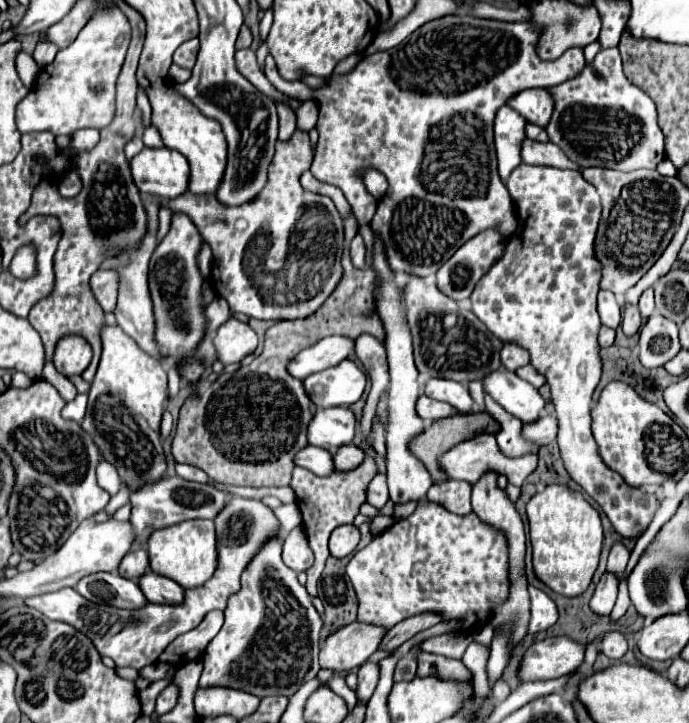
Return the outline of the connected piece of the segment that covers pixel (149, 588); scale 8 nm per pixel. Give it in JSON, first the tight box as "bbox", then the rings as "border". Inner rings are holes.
{"bbox":[138,570,182,602],"border":[[[152,570],[140,576],[138,586],[148,602],[182,602],[182,588],[174,580]]]}

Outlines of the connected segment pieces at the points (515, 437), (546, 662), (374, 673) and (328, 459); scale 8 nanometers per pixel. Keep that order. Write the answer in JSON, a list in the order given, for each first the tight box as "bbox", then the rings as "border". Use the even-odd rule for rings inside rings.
[{"bbox":[486,394,528,456],"border":[[[486,394],[486,412],[490,416],[494,416],[500,424],[500,432],[498,432],[498,444],[500,444],[500,450],[506,452],[506,454],[512,454],[512,456],[518,456],[518,454],[526,454],[526,448],[528,448],[528,442],[524,442],[522,438],[522,420],[512,416],[510,412],[506,412],[498,402],[494,402],[494,398],[490,398],[490,394]]]},{"bbox":[520,636,584,680],"border":[[[550,636],[542,642],[534,642],[520,668],[520,678],[530,680],[552,680],[576,672],[584,664],[584,644],[568,636]]]},{"bbox":[358,662,380,700],"border":[[[364,662],[358,670],[358,698],[362,700],[368,700],[378,684],[378,678],[380,678],[380,664],[378,662]]]},{"bbox":[294,446,334,476],"border":[[[306,446],[294,456],[294,464],[300,468],[306,468],[318,476],[326,476],[334,472],[332,454],[326,450],[318,450],[316,446]]]}]

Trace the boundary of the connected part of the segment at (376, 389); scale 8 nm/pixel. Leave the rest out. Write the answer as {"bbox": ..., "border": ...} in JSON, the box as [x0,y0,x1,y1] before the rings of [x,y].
{"bbox":[356,334,390,436],"border":[[[364,334],[362,338],[356,340],[356,356],[364,364],[368,376],[370,376],[370,382],[372,382],[372,388],[370,388],[370,394],[366,398],[362,418],[360,418],[362,436],[368,436],[370,426],[372,426],[372,418],[376,414],[378,400],[388,390],[388,382],[390,382],[388,360],[386,360],[386,348],[370,334]]]}

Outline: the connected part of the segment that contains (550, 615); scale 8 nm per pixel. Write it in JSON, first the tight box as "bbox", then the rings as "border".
{"bbox":[528,586,558,634],"border":[[[530,586],[528,590],[530,590],[530,600],[532,600],[530,634],[536,634],[536,632],[550,628],[558,620],[558,610],[556,610],[556,604],[542,590],[534,586]]]}

